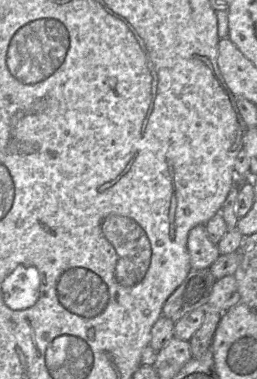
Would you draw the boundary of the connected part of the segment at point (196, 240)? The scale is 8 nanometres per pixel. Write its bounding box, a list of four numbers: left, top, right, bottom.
[187,224,220,269]

